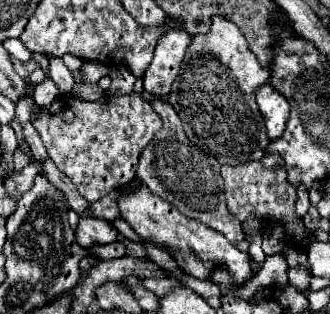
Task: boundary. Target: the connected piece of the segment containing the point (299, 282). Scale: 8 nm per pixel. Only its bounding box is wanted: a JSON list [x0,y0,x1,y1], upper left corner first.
[287,265,311,293]

